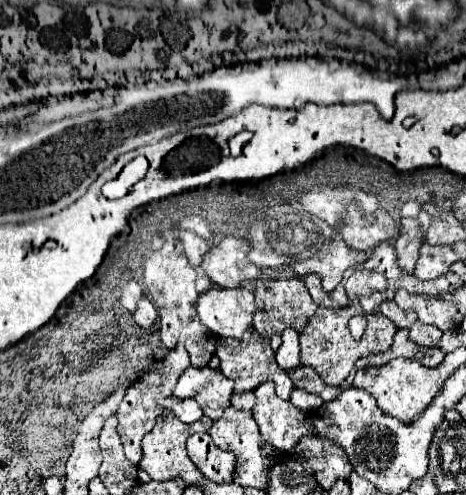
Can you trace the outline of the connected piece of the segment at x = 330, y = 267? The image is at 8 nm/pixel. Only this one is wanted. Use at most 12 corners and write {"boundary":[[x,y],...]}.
{"boundary":[[341,236],[327,240],[317,256],[297,260],[299,274],[319,274],[327,292],[343,272],[365,262],[365,252],[351,250]]}

